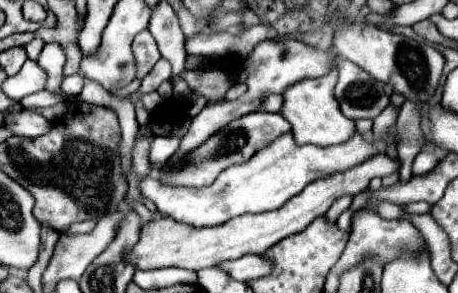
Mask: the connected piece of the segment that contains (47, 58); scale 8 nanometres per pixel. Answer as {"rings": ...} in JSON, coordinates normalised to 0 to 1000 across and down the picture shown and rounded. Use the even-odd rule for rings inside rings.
{"rings":[[[98,150],[85,198],[81,198],[81,218],[98,239],[103,253],[103,287],[98,287],[98,307],[111,314],[111,321],[129,321],[138,328],[142,341],[155,341],[155,328],[138,321],[133,307],[133,273],[138,273],[138,218],[142,218],[142,184],[138,184],[138,164],[129,150]]]}

